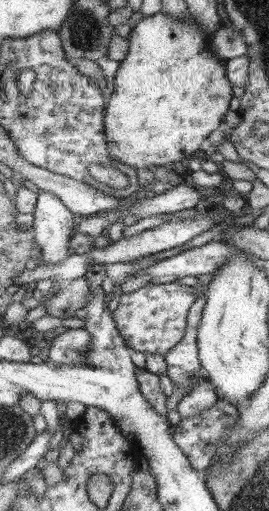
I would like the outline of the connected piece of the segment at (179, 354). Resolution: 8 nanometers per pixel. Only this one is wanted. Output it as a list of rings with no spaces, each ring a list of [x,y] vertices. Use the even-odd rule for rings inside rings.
[[[206,289],[193,302],[187,316],[187,329],[182,341],[179,341],[173,350],[164,356],[167,364],[167,376],[176,388],[183,388],[189,394],[199,384],[199,380],[205,377],[198,357],[197,326],[201,322],[201,314],[205,307]]]

